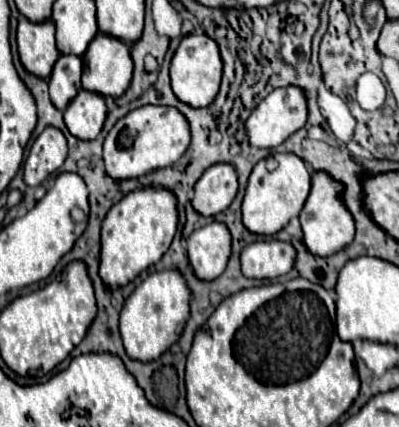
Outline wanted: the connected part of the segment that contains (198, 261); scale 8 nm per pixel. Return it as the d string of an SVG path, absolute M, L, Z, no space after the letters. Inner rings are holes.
M212 221L190 235L190 263L194 273L204 281L222 275L232 253L232 235L226 223Z

